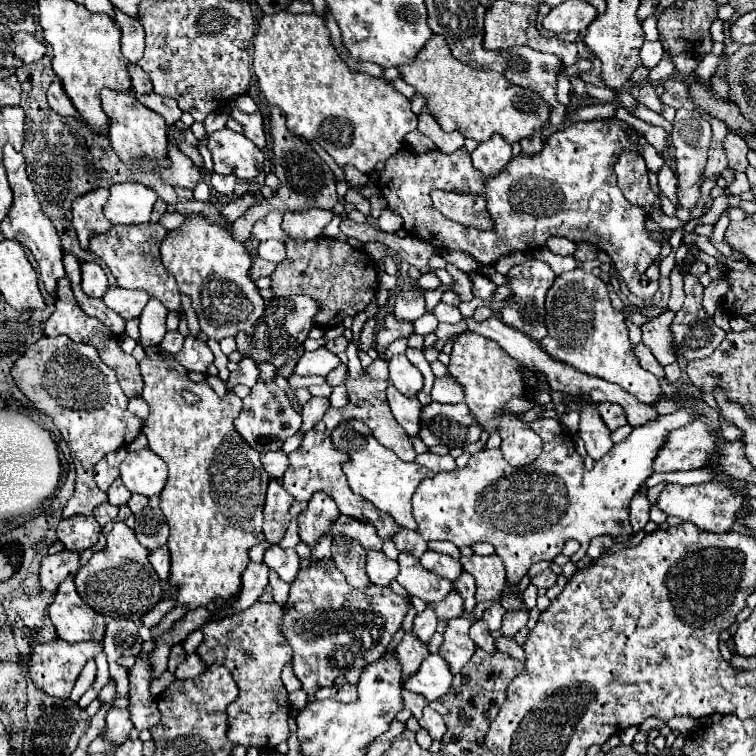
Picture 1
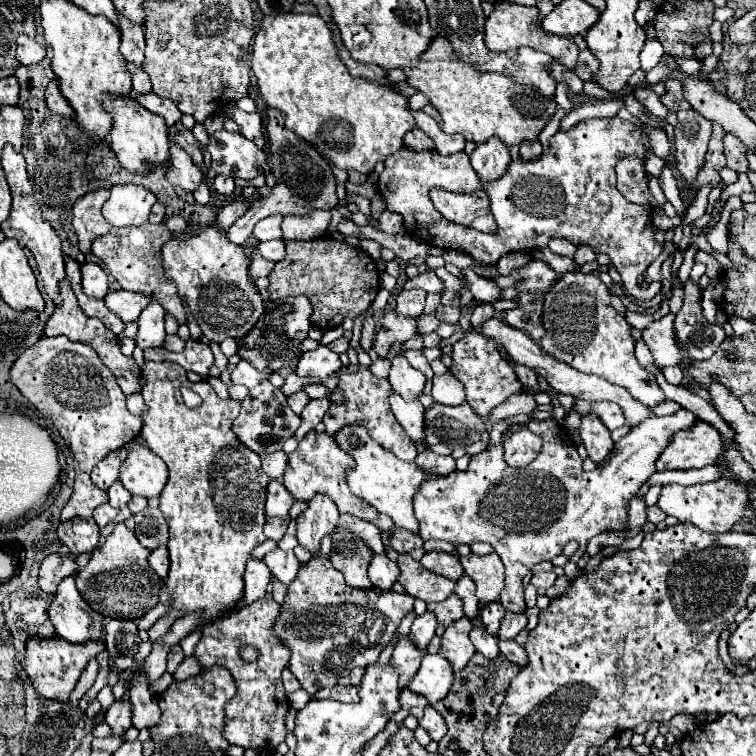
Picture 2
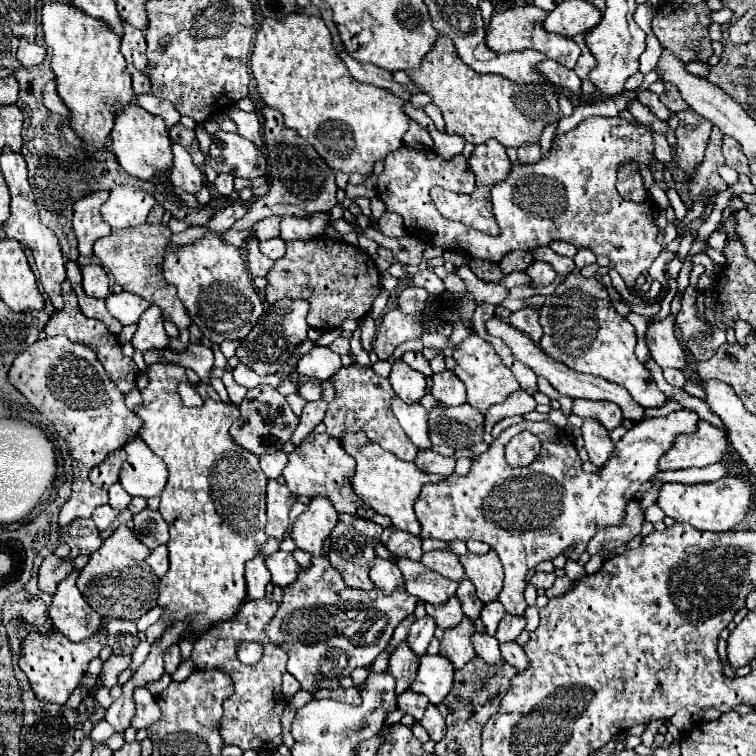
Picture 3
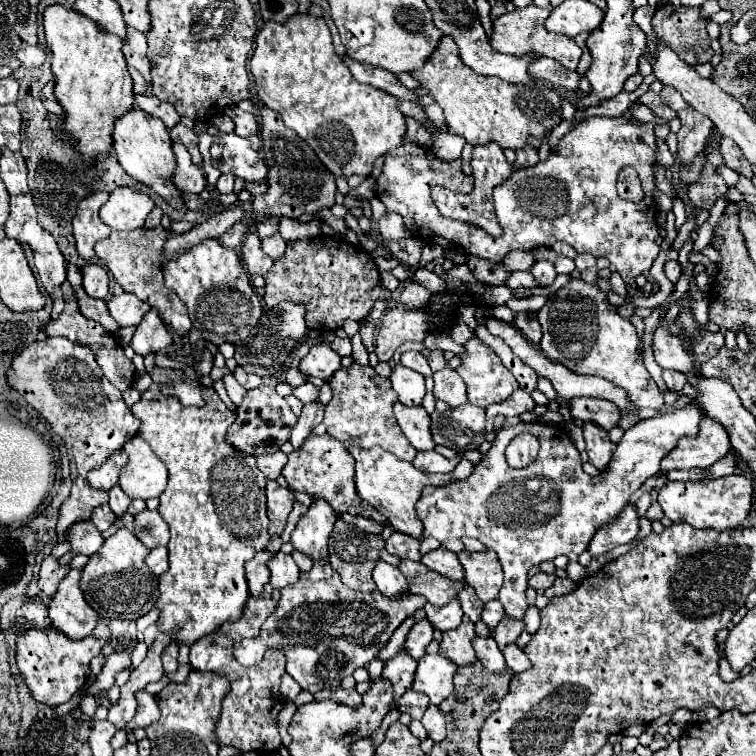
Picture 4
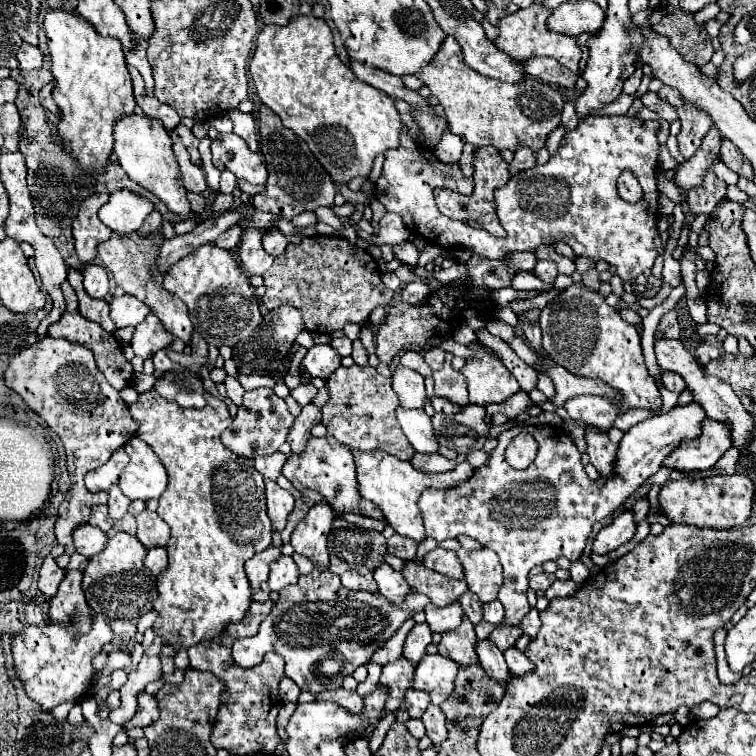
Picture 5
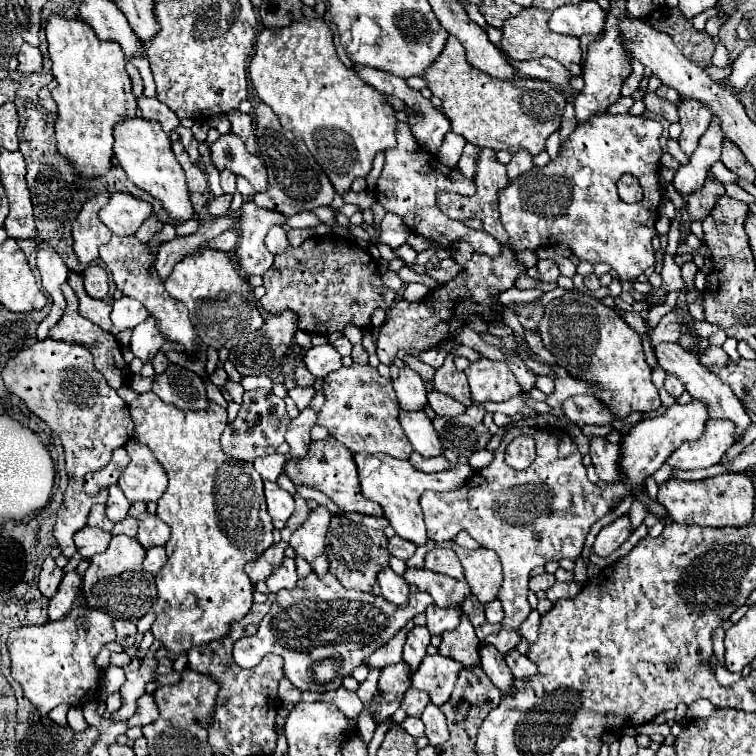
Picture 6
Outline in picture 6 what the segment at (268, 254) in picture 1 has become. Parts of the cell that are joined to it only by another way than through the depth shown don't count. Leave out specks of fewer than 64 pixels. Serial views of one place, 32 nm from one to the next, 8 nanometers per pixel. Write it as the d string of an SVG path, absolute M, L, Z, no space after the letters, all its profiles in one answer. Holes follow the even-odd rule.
M272 226L270 232L266 234L266 246L272 254L282 254L288 246L288 240L286 240L286 230L282 226Z

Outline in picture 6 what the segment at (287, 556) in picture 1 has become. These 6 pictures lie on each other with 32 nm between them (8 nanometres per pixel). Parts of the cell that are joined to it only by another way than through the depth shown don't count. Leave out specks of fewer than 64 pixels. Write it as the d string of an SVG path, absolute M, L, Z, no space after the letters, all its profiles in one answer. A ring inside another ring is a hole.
M284 558L282 566L278 566L274 570L274 574L266 580L266 586L270 592L278 592L278 590L292 590L292 586L296 586L298 576L296 576L296 564L290 558Z

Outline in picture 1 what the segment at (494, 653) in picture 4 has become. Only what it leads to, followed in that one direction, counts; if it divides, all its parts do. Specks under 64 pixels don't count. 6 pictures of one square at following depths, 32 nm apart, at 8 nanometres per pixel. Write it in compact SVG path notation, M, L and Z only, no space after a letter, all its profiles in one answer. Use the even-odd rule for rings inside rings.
M476 620L470 628L470 638L472 642L482 648L486 654L494 654L496 652L496 640L490 636L488 626L484 626L484 620Z

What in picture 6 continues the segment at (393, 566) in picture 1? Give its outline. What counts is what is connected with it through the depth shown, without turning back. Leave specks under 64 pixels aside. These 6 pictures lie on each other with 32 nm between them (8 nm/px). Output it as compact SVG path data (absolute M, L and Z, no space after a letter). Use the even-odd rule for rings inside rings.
M384 568L380 574L378 574L378 584L382 588L382 596L398 606L404 606L408 604L408 584L402 576L398 576L392 568Z

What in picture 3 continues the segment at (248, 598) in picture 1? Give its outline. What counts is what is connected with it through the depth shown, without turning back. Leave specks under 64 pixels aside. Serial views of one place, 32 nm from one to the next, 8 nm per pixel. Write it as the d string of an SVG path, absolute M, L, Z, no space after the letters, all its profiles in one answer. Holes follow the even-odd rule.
M256 554L256 558L246 562L246 584L248 584L248 598L264 598L266 584L270 582L270 570L264 564L266 556Z

